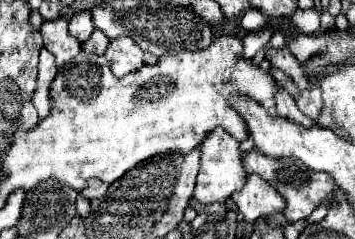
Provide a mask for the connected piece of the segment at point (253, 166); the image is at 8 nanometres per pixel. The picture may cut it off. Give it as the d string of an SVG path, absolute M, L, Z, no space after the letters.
M251 151L243 157L243 167L247 173L257 173L261 175L263 179L267 179L285 199L287 199L287 207L285 207L285 217L293 223L293 221L301 221L301 219L307 219L313 209L321 203L325 205L331 205L333 197L335 197L335 183L333 179L327 175L327 173L317 173L317 171L311 171L307 169L303 163L299 163L299 159L291 159L291 157L283 157L283 159L271 159L271 157L265 157L261 155L259 151Z

